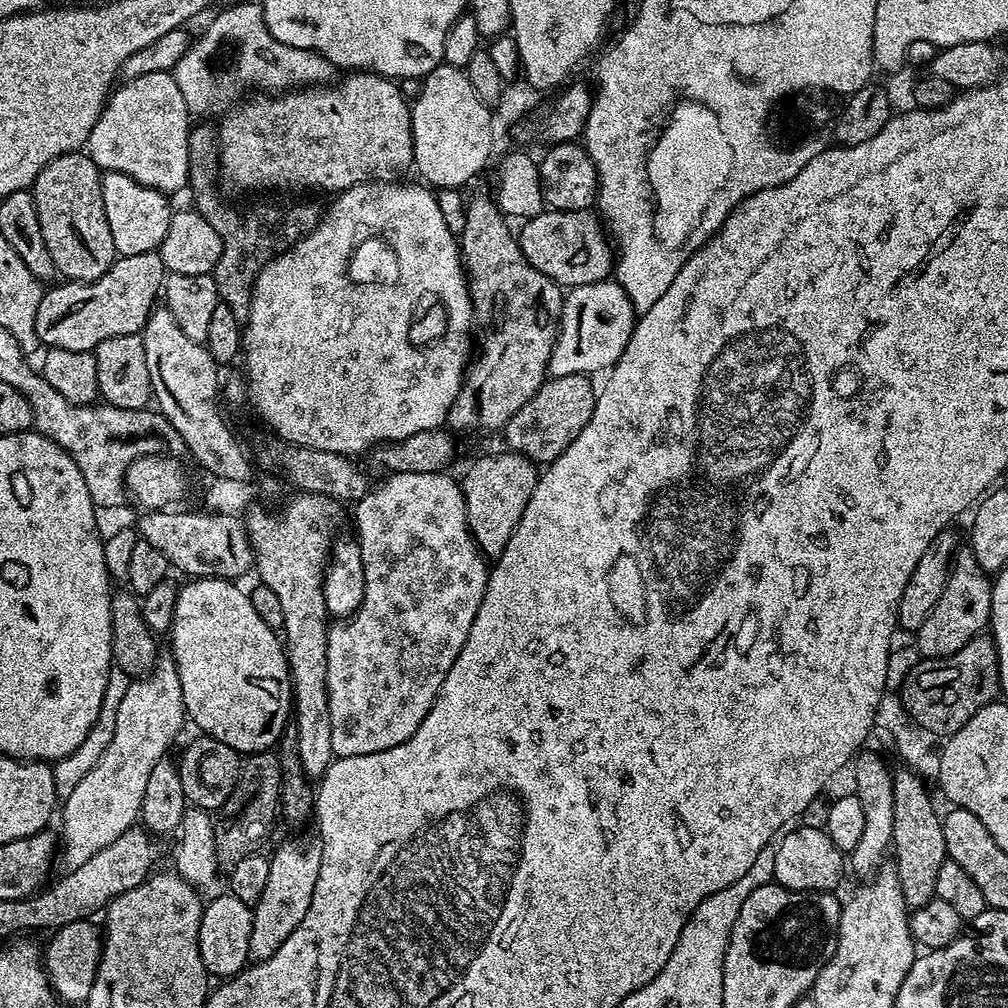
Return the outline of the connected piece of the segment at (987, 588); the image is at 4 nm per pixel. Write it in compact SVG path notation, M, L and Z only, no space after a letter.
M957 551L948 574L946 590L942 590L938 606L930 610L930 618L926 618L926 622L922 622L922 626L914 633L914 645L921 657L943 660L945 656L962 650L962 646L966 646L966 642L975 636L981 635L989 627L991 618L992 580L989 573L984 572L972 551Z

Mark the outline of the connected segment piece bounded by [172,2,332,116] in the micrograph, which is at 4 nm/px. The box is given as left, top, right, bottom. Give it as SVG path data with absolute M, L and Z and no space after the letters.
M259 3L232 4L224 8L208 24L208 29L193 39L186 54L173 68L178 90L191 115L212 114L224 106L233 105L238 92L252 86L262 92L285 92L301 84L324 84L329 81L331 64L316 51L298 50L278 42L264 21L264 9Z

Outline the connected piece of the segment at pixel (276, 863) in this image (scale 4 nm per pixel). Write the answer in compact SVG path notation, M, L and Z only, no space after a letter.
M304 836L301 840L288 840L285 844L280 844L276 848L276 853L270 856L270 879L266 882L266 890L262 890L262 898L258 898L258 902L252 908L252 929L250 930L250 950L248 951L249 961L268 960L274 954L274 950L278 950L278 946L282 946L282 942L286 942L286 938L290 938L290 934L294 934L294 930L302 922L302 918L306 918L306 910L310 910L310 902L314 894L314 886L318 882L318 870L322 866L322 844L319 839Z

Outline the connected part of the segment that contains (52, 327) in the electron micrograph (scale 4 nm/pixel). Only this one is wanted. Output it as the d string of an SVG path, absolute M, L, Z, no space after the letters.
M159 251L146 254L130 254L119 257L97 280L73 280L60 282L57 288L48 288L42 302L38 302L36 315L36 336L41 345L62 350L78 350L92 352L98 342L106 342L106 338L118 338L118 334L143 333L146 322L153 308L157 307L162 296L166 273Z

